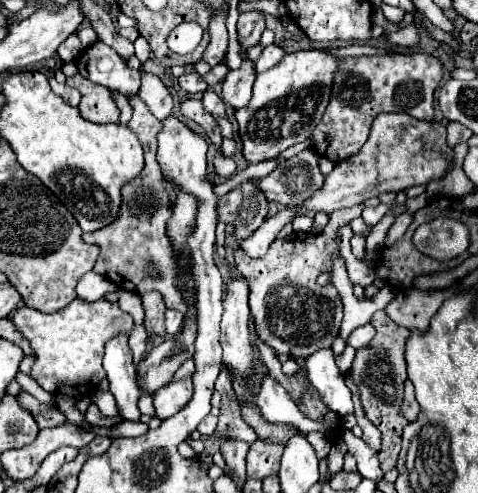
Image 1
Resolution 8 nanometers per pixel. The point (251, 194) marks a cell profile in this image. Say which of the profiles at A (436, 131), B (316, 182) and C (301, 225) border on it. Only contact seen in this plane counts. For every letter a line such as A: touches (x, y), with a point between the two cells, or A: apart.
A: touches (256, 230)
B: touches (262, 191)
C: apart

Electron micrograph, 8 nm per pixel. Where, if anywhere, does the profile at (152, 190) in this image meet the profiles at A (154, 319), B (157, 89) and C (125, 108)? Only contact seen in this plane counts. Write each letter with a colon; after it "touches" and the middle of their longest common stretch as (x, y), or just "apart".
A: touches (161, 296)
B: touches (149, 109)
C: touches (132, 111)

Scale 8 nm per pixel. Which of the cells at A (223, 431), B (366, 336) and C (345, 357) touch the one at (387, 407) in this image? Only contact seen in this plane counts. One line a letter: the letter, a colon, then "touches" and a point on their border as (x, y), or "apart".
A: apart
B: touches (371, 339)
C: touches (353, 361)

